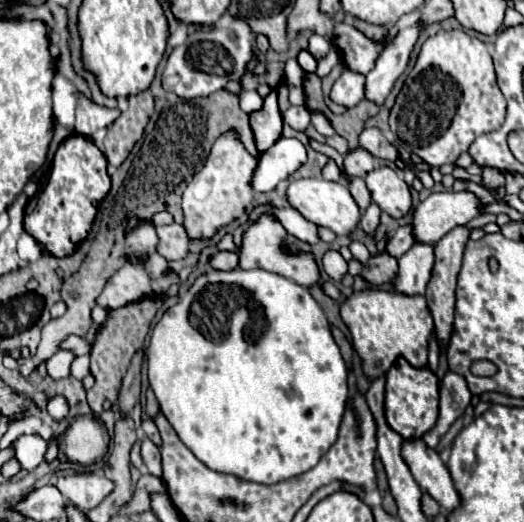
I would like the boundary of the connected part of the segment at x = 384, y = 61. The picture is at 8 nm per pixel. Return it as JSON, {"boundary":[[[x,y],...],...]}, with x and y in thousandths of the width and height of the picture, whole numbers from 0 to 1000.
{"boundary":[[[792,40],[788,48],[765,56],[750,82],[735,90],[735,98],[719,113],[719,125],[697,144],[697,190],[712,193],[716,201],[727,201],[735,193],[735,186],[750,170],[754,151],[773,136],[784,94],[803,63],[807,52],[800,48],[800,40]]]}

